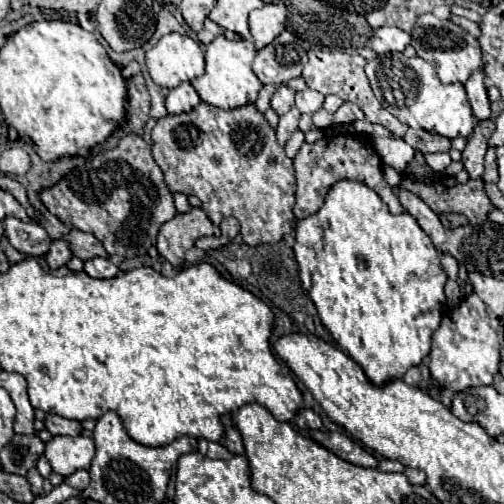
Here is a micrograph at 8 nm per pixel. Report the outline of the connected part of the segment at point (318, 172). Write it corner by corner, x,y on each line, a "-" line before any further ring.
328,134
320,140
316,140
314,144
302,144
298,156
294,158
294,170
296,170
296,204
294,204
294,216
298,220
318,212
324,204
324,198
328,194
328,190
338,182
338,180
356,180
366,184
368,188
372,188
390,208
392,214
402,214
404,208
398,202
398,198
394,196
392,188
388,188
388,184
382,178
382,160
380,156
374,152
374,148
370,146
370,142
360,142
354,140
346,134

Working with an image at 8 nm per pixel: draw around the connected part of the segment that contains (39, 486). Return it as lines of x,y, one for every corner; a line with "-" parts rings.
34,468
34,470
28,470
26,478
28,478
30,486
32,486
32,492
34,492
36,496
42,496
42,494
44,494
44,478
38,474
38,470
36,470
36,468

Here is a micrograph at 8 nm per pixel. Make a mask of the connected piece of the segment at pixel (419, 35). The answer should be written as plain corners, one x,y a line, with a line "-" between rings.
424,14
418,18
410,34
414,38
412,46
416,48
416,54
436,68
442,84
450,84
450,82
464,84
476,70
484,70
482,48
478,40
450,20
440,20
434,14

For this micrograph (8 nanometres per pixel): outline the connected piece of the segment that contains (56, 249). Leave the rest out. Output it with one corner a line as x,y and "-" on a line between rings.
56,240
56,242
52,242
52,246
50,246
50,254
46,254
44,258
46,258
48,266
50,266
52,270
56,270
56,268
60,268
60,266
66,266
66,264
68,264
68,258
72,258
72,256
74,256
74,254
72,254
68,242
66,242
66,240

